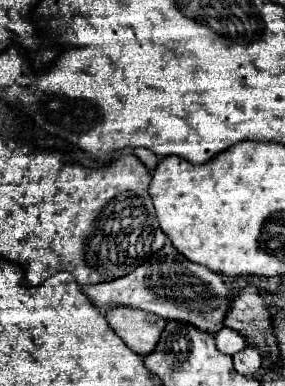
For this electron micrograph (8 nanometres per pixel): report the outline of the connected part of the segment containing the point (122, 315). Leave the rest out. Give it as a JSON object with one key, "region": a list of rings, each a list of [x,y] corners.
{"region":[[[111,308],[105,312],[105,318],[117,336],[139,356],[147,356],[155,350],[167,324],[159,316],[153,316],[151,312],[137,312],[135,308]]]}

